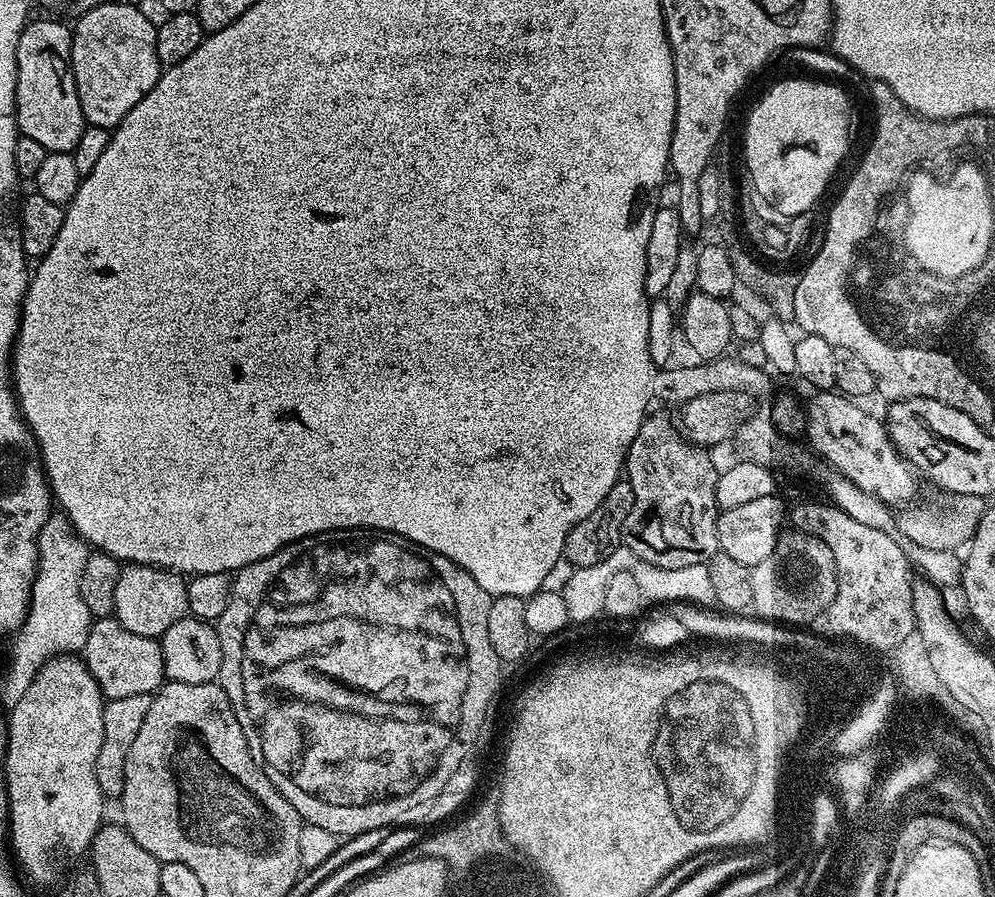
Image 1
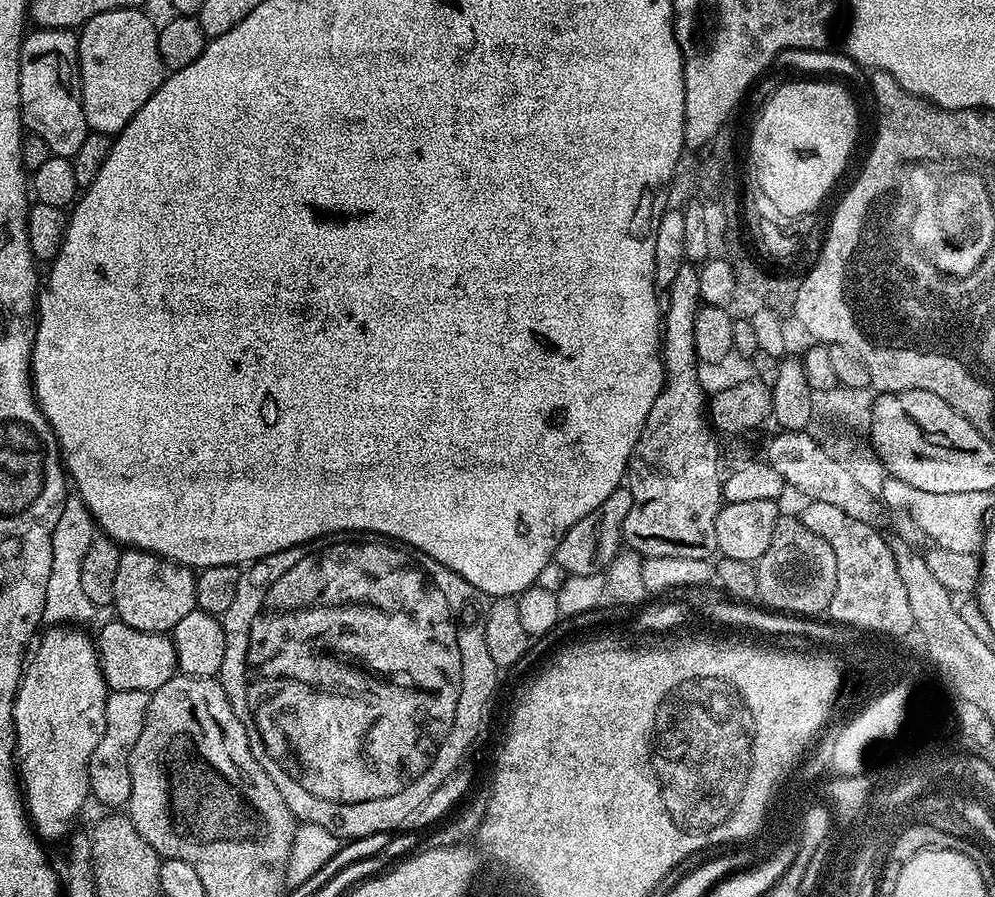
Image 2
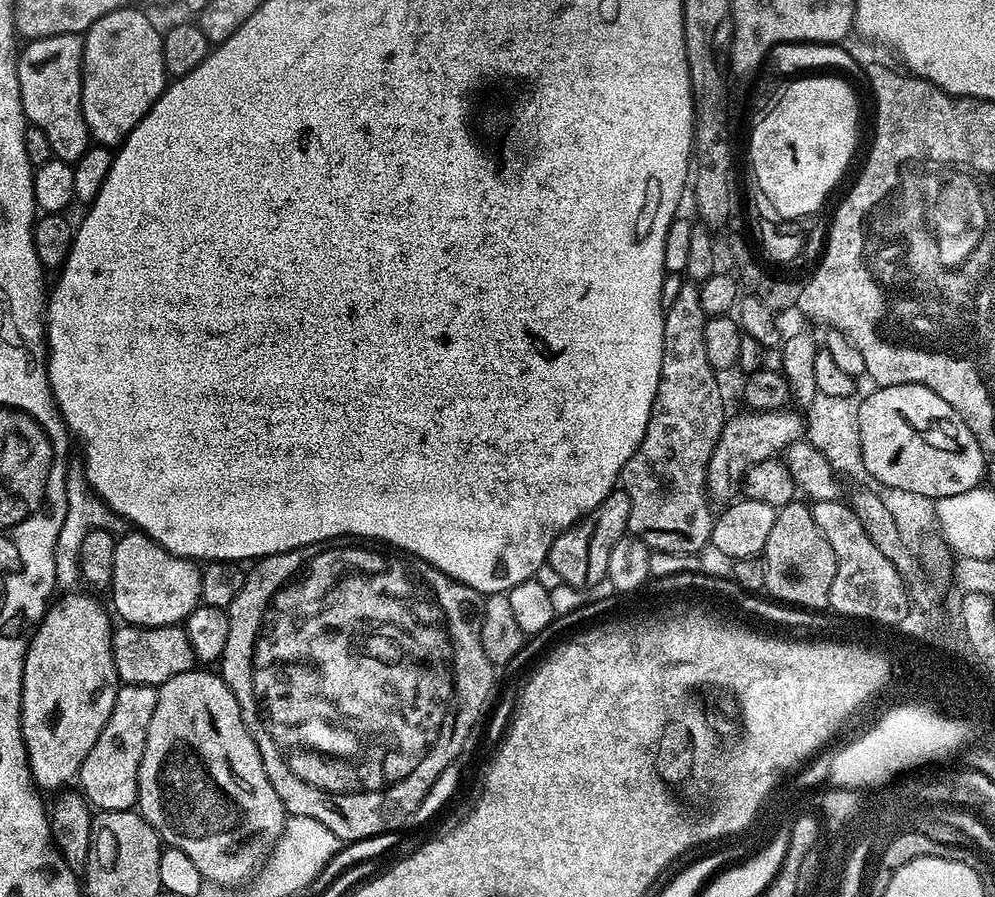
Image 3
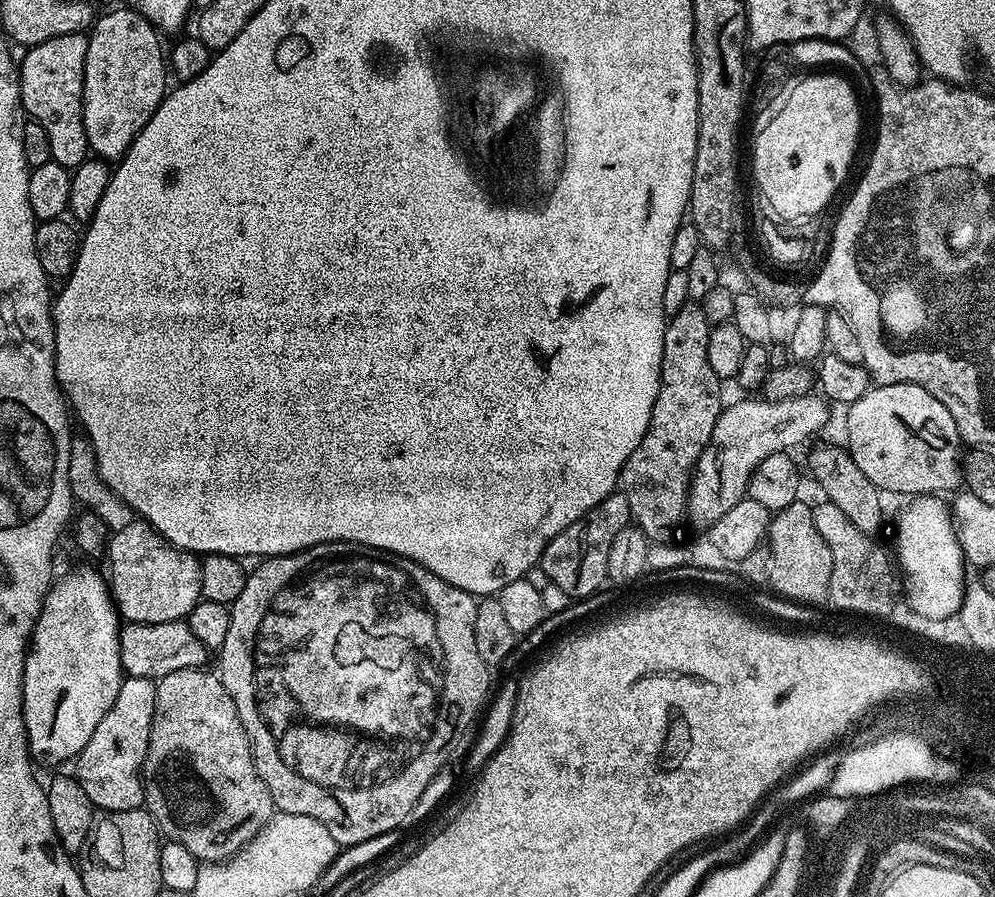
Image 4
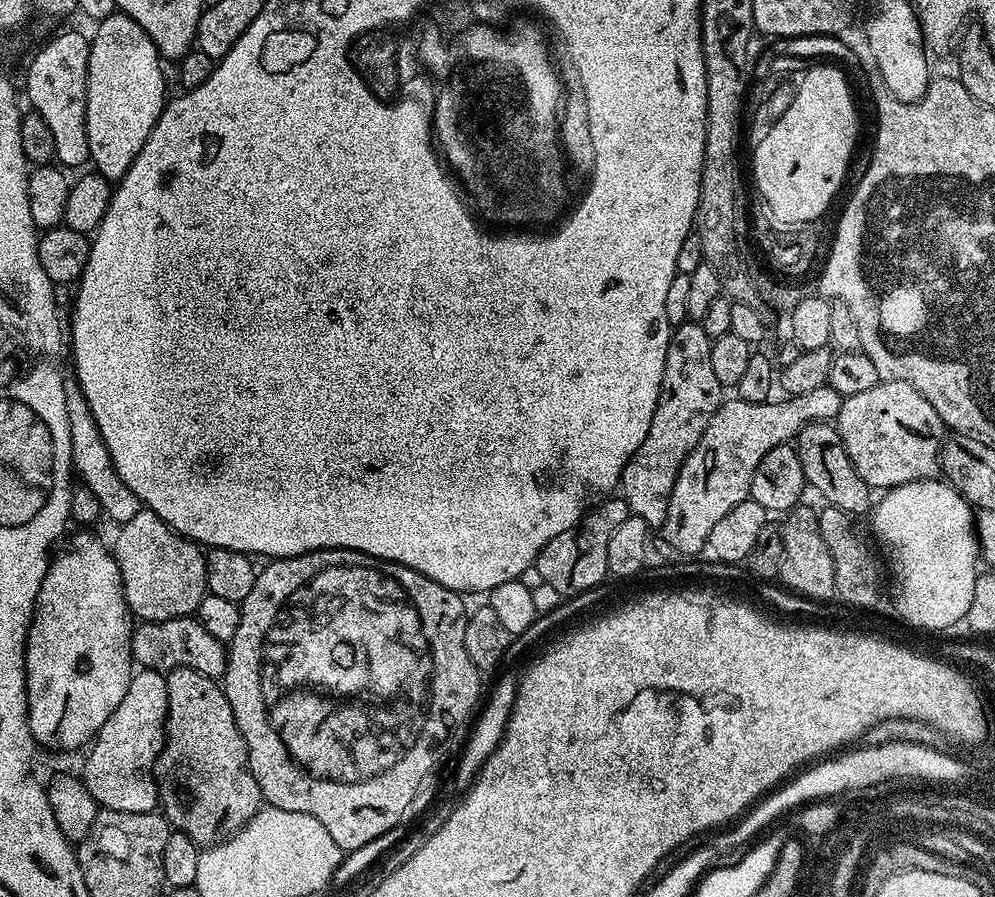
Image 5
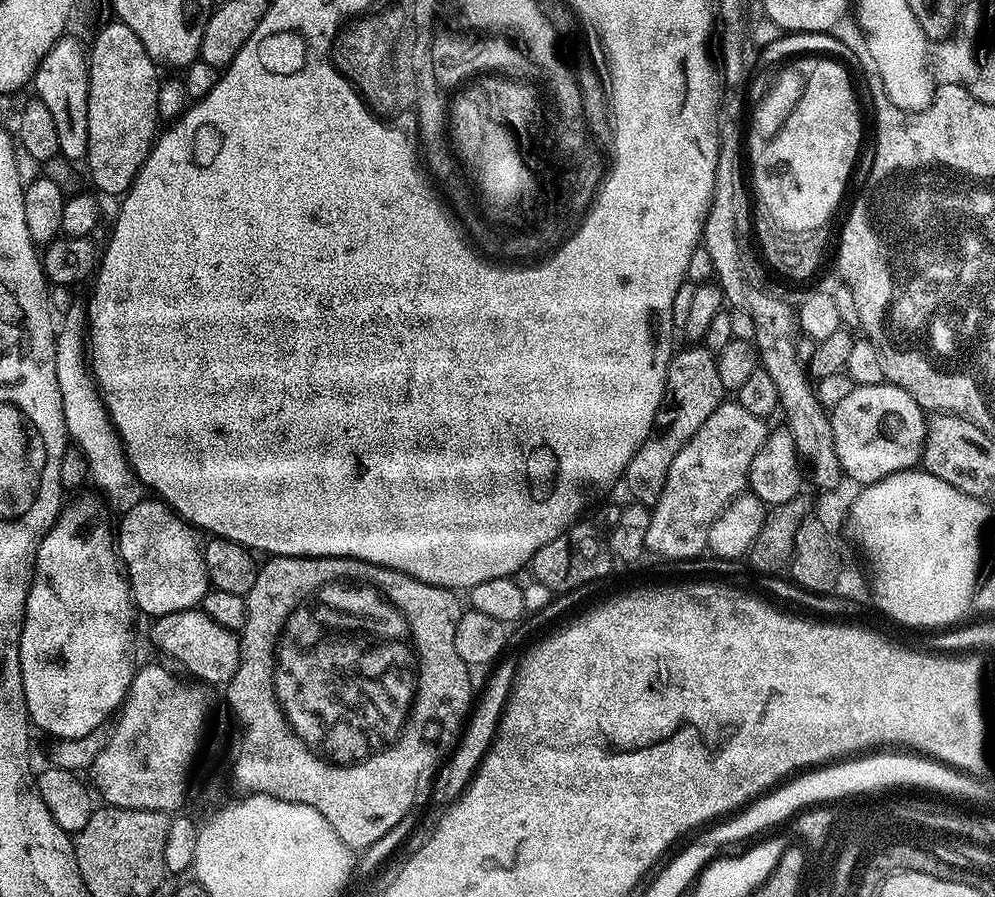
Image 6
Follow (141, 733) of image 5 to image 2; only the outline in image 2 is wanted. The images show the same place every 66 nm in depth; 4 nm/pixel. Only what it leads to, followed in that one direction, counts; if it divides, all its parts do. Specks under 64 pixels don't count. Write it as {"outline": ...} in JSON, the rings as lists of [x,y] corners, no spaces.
{"outline":[[[142,690],[109,691],[106,702],[106,726],[88,767],[88,791],[93,801],[105,804],[108,810],[120,810],[127,805],[131,792],[128,760],[146,722],[149,693]]]}

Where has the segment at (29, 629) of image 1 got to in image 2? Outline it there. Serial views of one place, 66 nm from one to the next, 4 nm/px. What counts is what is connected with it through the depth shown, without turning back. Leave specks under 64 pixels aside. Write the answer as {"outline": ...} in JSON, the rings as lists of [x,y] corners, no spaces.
{"outline":[[[69,495],[64,502],[62,518],[54,526],[52,535],[52,561],[50,562],[50,580],[46,582],[46,602],[44,603],[43,623],[48,626],[84,626],[87,620],[98,615],[96,605],[86,598],[82,590],[82,554],[90,550],[90,542],[95,540],[98,529],[88,507],[79,496]]]}

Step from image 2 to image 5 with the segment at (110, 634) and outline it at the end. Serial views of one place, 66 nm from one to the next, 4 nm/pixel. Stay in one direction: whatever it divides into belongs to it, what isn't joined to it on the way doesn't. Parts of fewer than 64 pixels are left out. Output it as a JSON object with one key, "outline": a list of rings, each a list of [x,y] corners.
{"outline":[[[195,615],[137,623],[132,633],[132,659],[141,669],[155,668],[161,674],[174,667],[190,667],[213,678],[223,677],[228,665],[225,641],[207,633]]]}

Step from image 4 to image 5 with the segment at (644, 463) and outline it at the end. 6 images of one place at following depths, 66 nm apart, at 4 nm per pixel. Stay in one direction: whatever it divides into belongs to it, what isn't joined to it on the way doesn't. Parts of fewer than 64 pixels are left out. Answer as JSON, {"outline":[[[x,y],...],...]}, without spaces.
{"outline":[[[685,322],[675,325],[668,340],[662,386],[654,418],[650,418],[650,430],[646,430],[642,446],[634,450],[620,475],[618,488],[628,503],[629,513],[644,519],[649,526],[663,525],[678,470],[682,462],[686,462],[690,450],[698,446],[698,438],[702,438],[702,430],[710,426],[710,418],[714,418],[720,409],[722,389],[710,362],[712,341],[713,337],[706,334],[703,323]]]}

